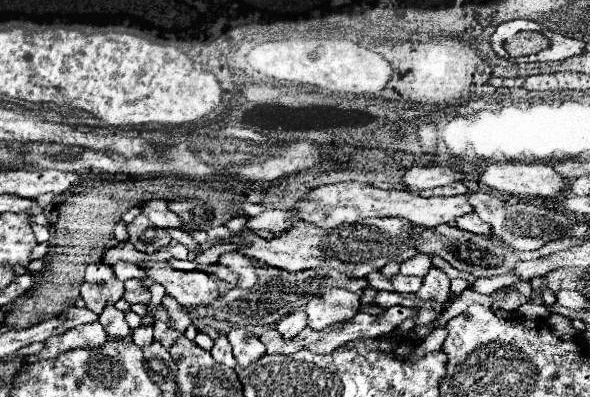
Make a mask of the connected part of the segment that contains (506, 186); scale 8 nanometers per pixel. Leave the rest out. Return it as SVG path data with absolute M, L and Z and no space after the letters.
M492 162L482 170L482 184L514 196L550 198L564 190L568 182L548 162Z

